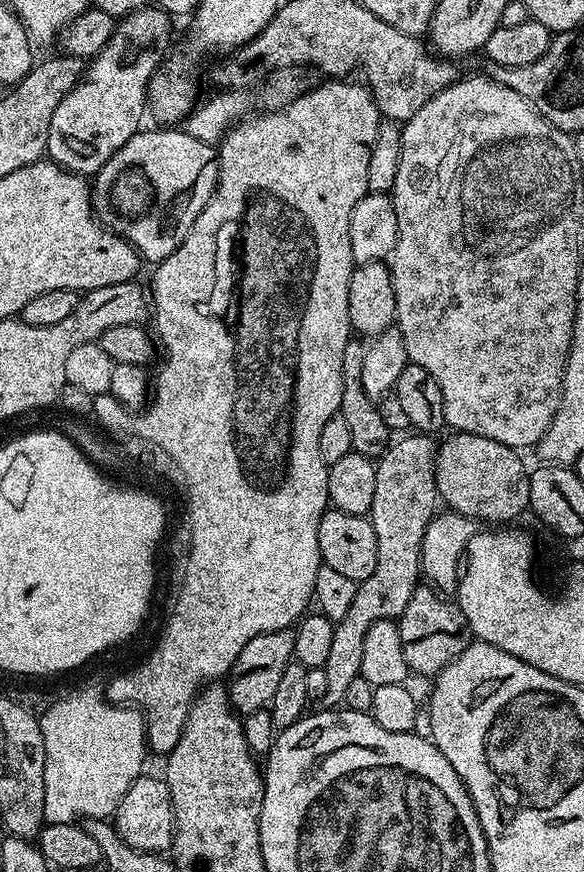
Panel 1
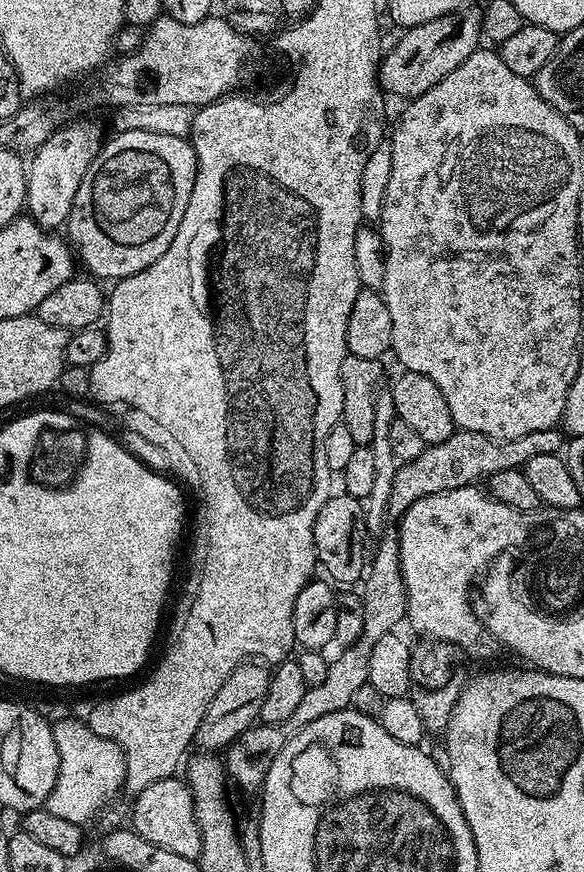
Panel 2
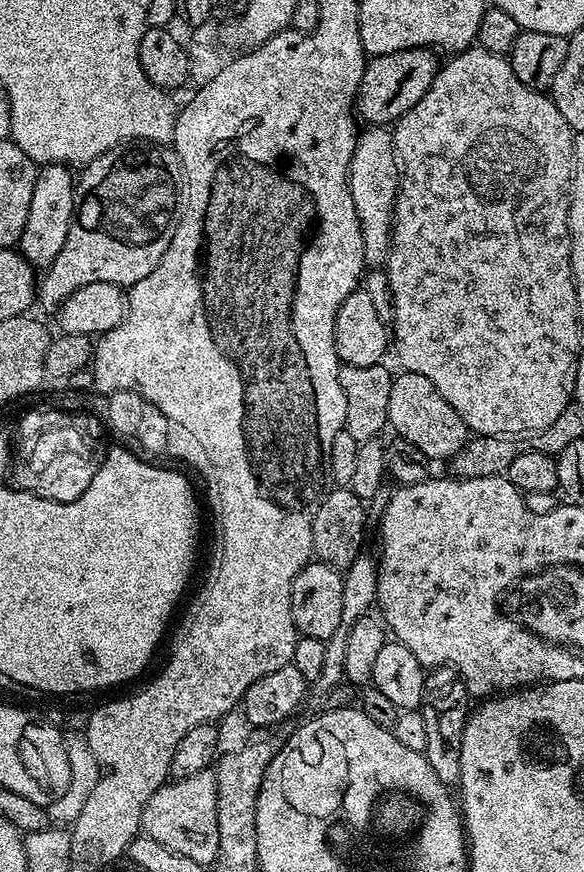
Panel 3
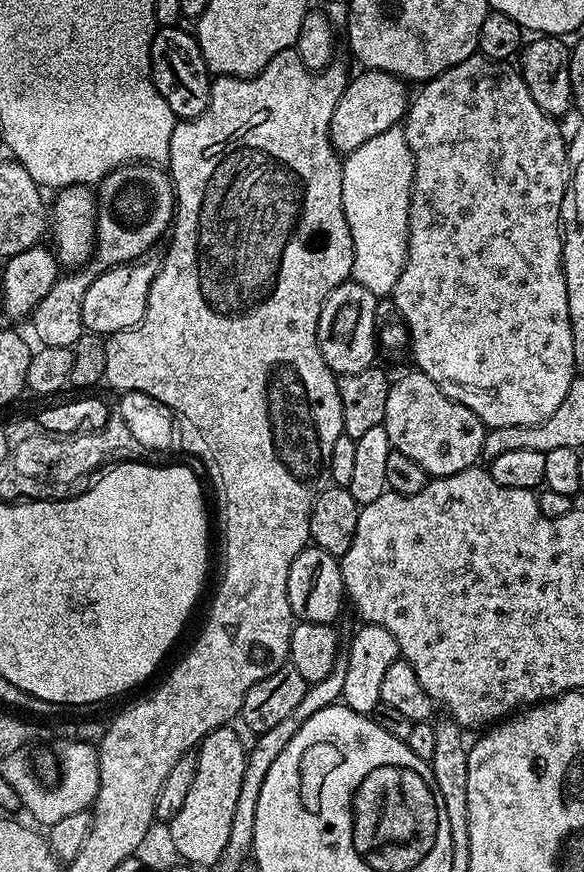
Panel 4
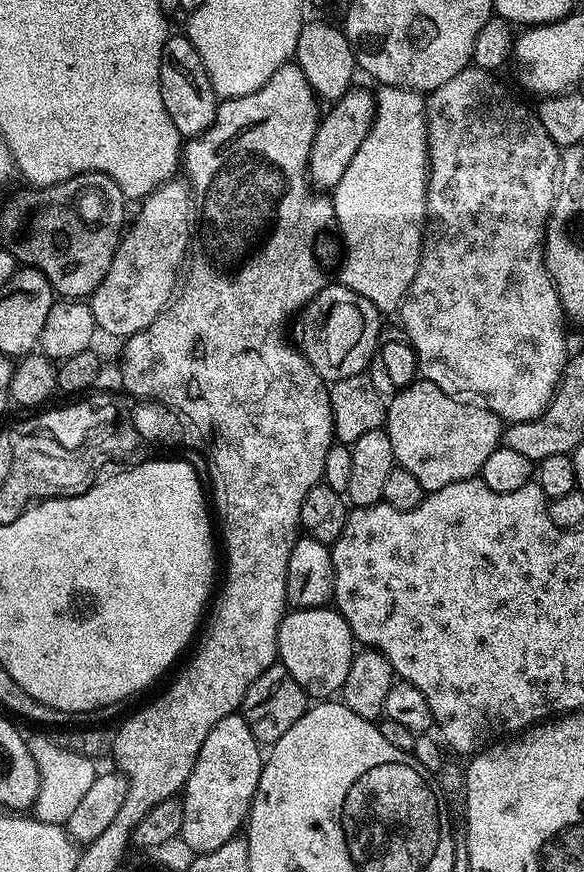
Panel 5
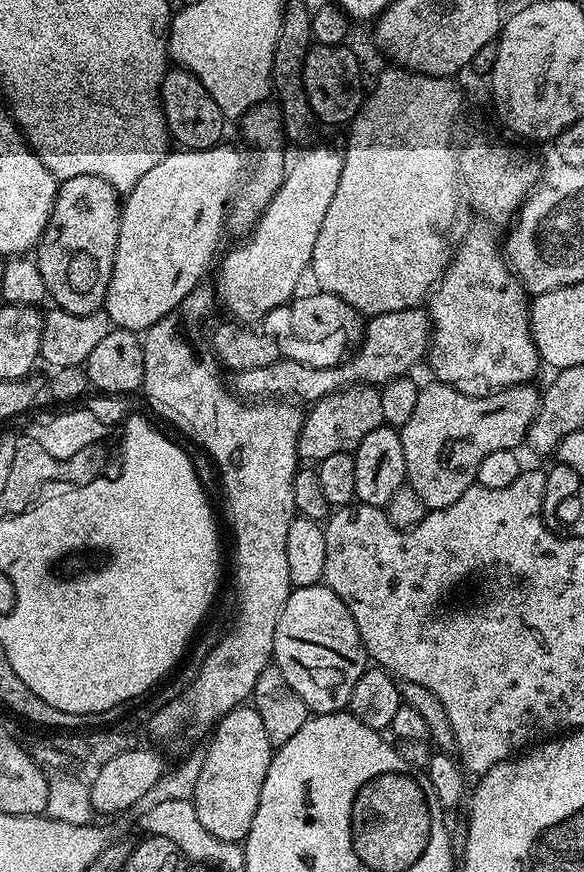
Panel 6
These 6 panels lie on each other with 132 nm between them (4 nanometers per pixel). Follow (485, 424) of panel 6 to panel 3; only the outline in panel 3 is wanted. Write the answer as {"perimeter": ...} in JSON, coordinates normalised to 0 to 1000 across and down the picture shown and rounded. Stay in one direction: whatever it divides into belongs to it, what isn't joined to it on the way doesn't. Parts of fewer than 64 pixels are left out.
{"perimeter":[[[687,425],[683,430],[673,435],[668,447],[664,484],[670,494],[712,511],[735,529],[765,529],[803,503],[801,490],[791,484],[777,466],[771,466],[771,461],[764,461],[764,456],[757,456],[757,452],[743,447],[743,438],[736,438],[736,433],[693,425]]]}

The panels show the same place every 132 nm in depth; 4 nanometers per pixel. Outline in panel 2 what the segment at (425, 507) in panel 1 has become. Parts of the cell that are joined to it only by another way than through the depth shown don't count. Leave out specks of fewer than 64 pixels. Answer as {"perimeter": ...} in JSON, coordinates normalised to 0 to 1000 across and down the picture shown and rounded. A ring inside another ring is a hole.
{"perimeter":[[[957,490],[901,498],[885,505],[848,505],[832,498],[783,493],[771,502],[764,502],[764,507],[731,510],[716,525],[687,531],[680,536],[675,562],[668,562],[666,593],[690,592],[697,583],[709,580],[709,576],[736,567],[750,567],[762,560],[798,560],[860,539],[896,538],[897,532],[908,530],[908,525],[921,525],[921,521],[954,521],[967,508],[967,497]],[[671,608],[659,609],[658,614],[649,616],[647,624],[651,626],[644,634],[639,638],[635,634],[634,646],[620,665],[623,721],[613,736],[587,744],[580,749],[582,757],[570,756],[563,760],[558,778],[550,784],[529,789],[524,796],[517,796],[517,806],[503,813],[503,819],[497,819],[497,823],[490,823],[486,830],[440,829],[423,835],[382,864],[387,889],[392,896],[402,903],[406,899],[414,907],[443,909],[469,869],[493,854],[493,850],[505,846],[524,833],[531,833],[531,828],[545,828],[545,823],[558,823],[558,819],[591,815],[601,808],[606,795],[630,783],[634,745],[640,745],[640,736],[647,736],[647,732],[676,726],[683,721],[678,719],[693,710],[699,687],[685,648],[683,614]]]}

